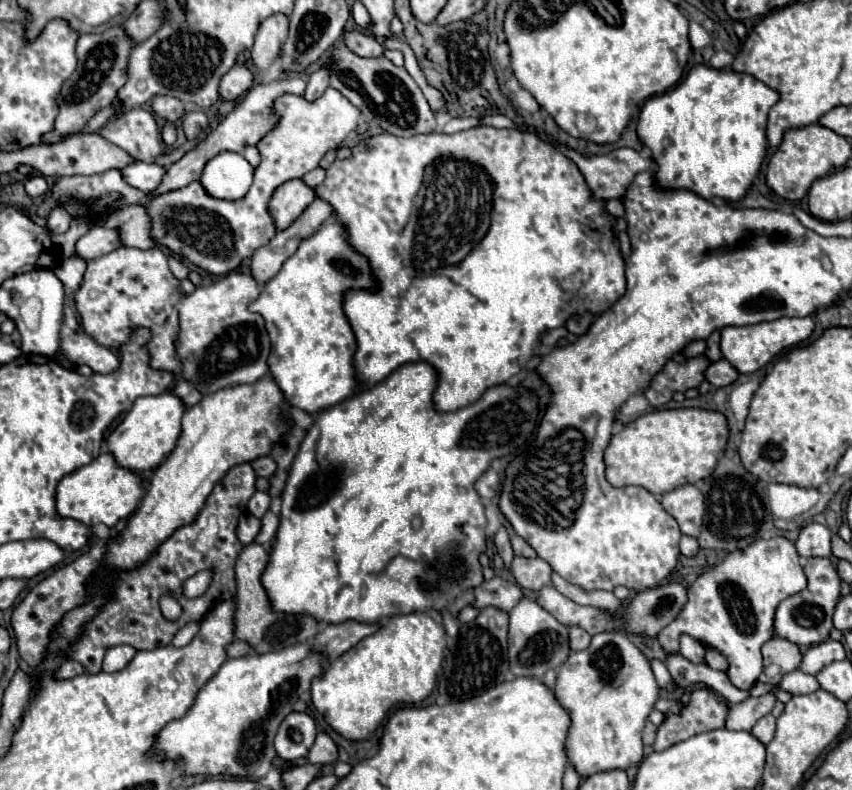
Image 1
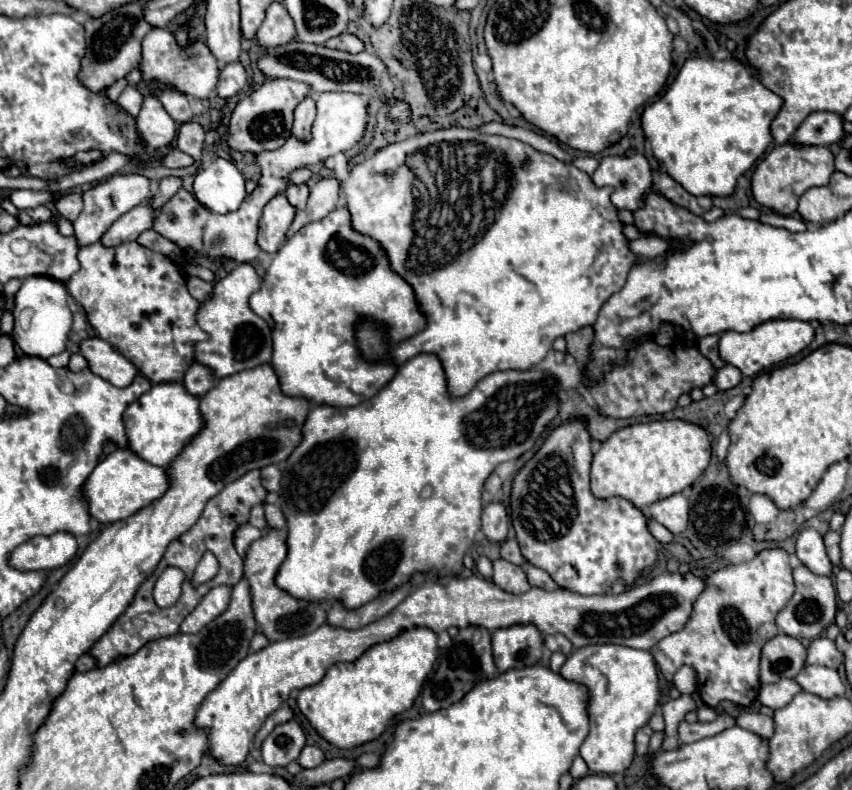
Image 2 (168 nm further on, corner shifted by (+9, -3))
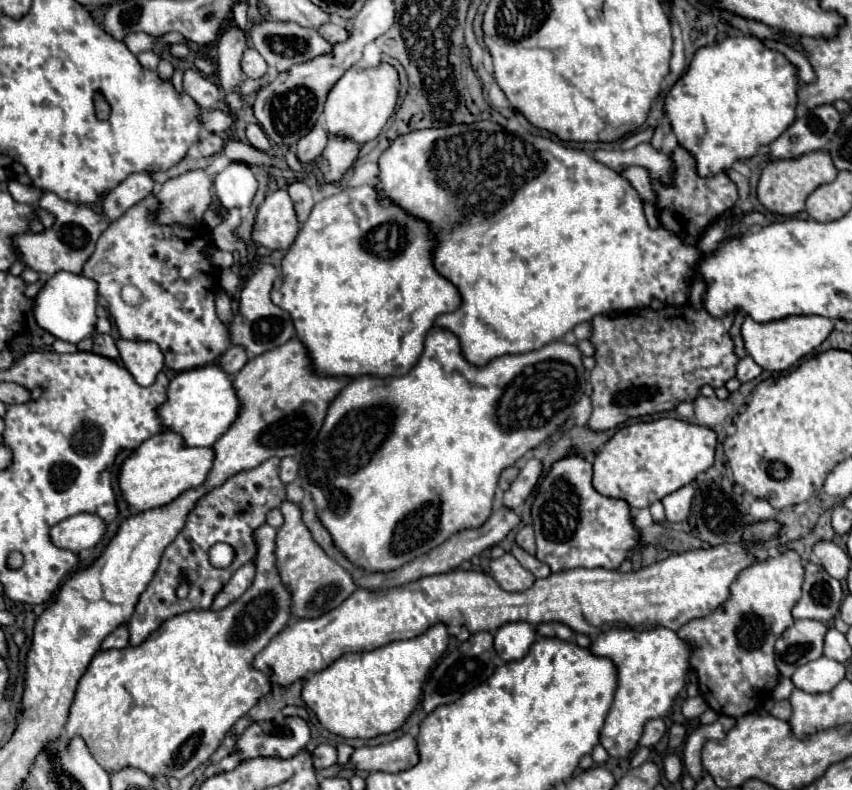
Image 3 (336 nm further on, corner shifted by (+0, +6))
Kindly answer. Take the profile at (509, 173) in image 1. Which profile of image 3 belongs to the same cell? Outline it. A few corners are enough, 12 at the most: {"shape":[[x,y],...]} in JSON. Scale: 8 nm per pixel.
{"shape":[[477,121],[377,185],[473,365],[689,299],[703,253],[591,153]]}

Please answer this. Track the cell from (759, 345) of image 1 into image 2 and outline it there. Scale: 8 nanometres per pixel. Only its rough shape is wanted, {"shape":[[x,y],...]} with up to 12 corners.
{"shape":[[768,320],[724,332],[720,358],[756,376],[804,350],[814,328]]}

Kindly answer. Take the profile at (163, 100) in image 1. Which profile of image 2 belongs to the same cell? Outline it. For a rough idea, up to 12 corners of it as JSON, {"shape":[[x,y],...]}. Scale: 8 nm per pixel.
{"shape":[[164,90],[160,102],[176,124],[192,120],[184,94]]}

